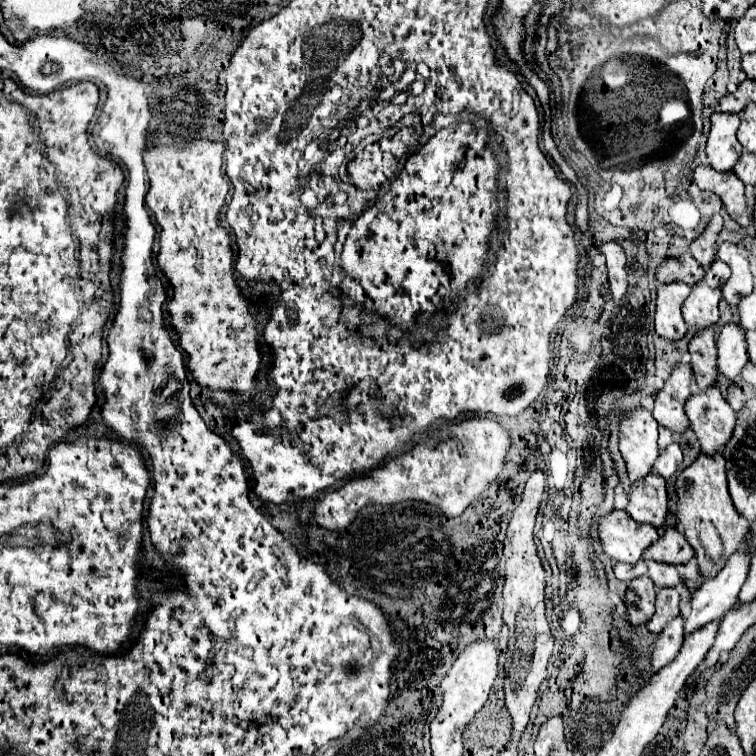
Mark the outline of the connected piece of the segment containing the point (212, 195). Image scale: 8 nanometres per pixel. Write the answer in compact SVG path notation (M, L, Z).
M194 140L188 142L188 146L184 150L176 150L174 146L166 146L166 144L156 144L156 146L148 146L146 154L144 154L144 164L148 170L148 178L150 178L150 190L146 194L146 204L152 210L152 214L156 216L156 222L160 224L162 232L160 232L160 252L158 252L158 264L164 270L166 278L170 280L170 284L174 286L174 298L168 302L168 312L170 312L170 324L172 328L180 334L180 346L184 348L184 352L188 354L188 368L194 376L194 380L204 386L204 388L212 388L212 390L232 390L232 392L246 392L250 388L254 388L254 378L258 372L258 364L260 364L260 350L258 350L258 340L256 340L256 310L240 296L240 288L234 282L234 272L232 272L232 250L230 250L230 236L228 230L222 228L220 224L220 210L224 206L226 194L230 190L230 184L224 176L222 170L222 160L224 160L224 144L220 142L208 142L208 140Z

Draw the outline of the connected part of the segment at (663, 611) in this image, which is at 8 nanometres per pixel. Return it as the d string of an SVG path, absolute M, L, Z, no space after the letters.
M674 588L658 590L658 594L656 594L656 614L646 624L646 628L652 634L660 634L666 628L666 624L680 614L678 604L680 604L680 596L678 596L678 592Z

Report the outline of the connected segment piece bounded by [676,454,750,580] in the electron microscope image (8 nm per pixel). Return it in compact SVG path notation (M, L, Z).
M700 454L692 466L680 472L676 486L680 498L676 508L678 522L684 528L686 540L696 552L696 560L704 580L710 580L722 570L724 552L734 552L742 544L750 522L744 520L744 516L732 504L722 456L708 458Z

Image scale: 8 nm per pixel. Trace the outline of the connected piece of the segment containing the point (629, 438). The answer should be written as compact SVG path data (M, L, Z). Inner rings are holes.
M638 408L630 414L622 416L620 422L620 452L622 458L626 460L626 468L628 468L628 476L632 480L632 484L644 480L650 472L652 472L652 464L658 458L658 424L652 416L652 412L648 412L646 408Z

